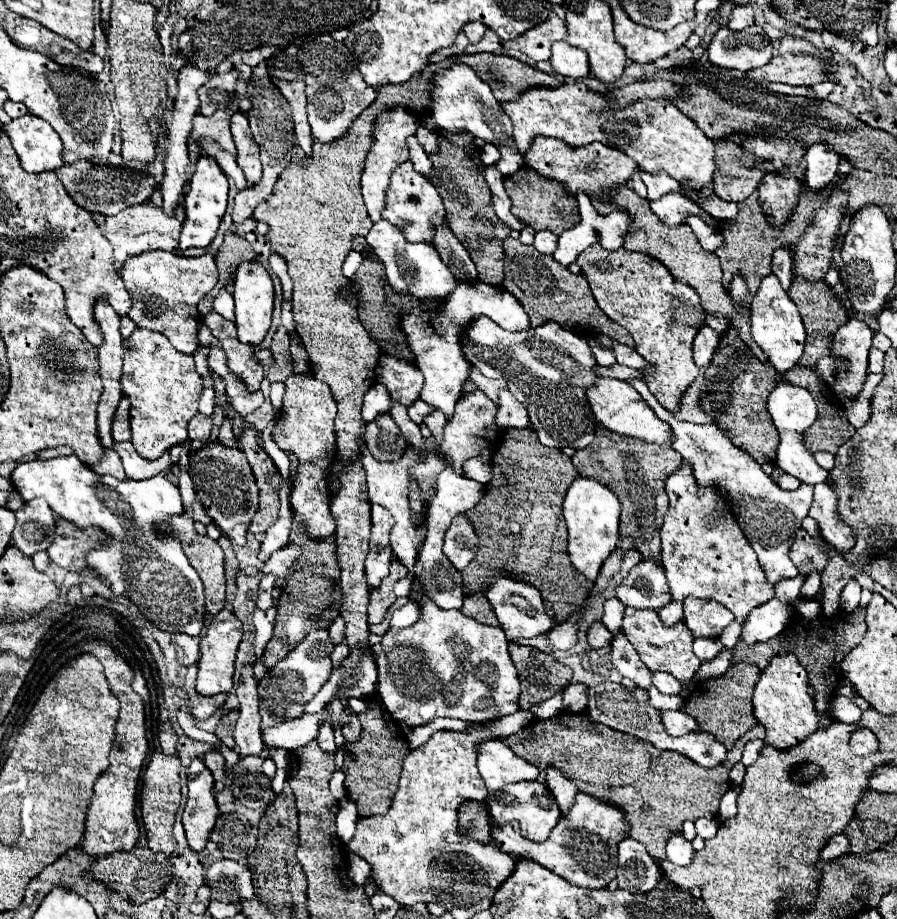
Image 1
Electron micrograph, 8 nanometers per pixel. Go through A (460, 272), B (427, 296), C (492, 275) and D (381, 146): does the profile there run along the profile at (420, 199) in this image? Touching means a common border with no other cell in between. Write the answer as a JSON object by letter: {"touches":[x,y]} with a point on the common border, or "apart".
{"A":{"touches":[434,229]},"B":{"touches":[403,233]},"C":{"touches":[441,198]},"D":{"touches":[388,185]}}

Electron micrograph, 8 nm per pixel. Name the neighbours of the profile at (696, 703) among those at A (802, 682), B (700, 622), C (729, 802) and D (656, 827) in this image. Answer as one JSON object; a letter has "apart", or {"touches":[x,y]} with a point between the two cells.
{"A":{"touches":[752,699]},"B":"apart","C":"apart","D":{"touches":[741,737]}}

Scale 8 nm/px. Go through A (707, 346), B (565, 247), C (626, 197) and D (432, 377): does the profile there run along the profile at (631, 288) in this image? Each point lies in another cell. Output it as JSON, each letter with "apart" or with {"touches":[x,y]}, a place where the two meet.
{"A":{"touches":[692,349]},"B":{"touches":[602,246]},"C":{"touches":[671,275]},"D":"apart"}

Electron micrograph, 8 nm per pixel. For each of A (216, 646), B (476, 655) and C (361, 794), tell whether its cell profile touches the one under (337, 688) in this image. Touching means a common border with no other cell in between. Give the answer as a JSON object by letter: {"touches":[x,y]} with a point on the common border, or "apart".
{"A":"apart","B":{"touches":[375,663]},"C":{"touches":[371,694]}}

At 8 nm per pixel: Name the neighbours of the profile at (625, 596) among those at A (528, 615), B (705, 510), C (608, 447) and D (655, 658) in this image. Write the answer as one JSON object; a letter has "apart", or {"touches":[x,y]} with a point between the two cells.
{"A":"apart","B":{"touches":[668,586]},"C":{"touches":[652,560]},"D":{"touches":[641,608]}}

